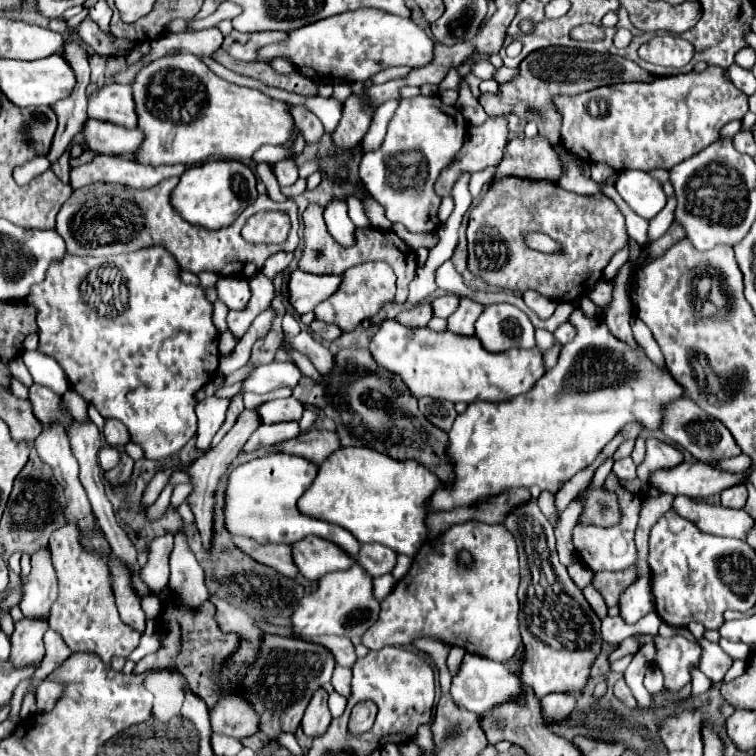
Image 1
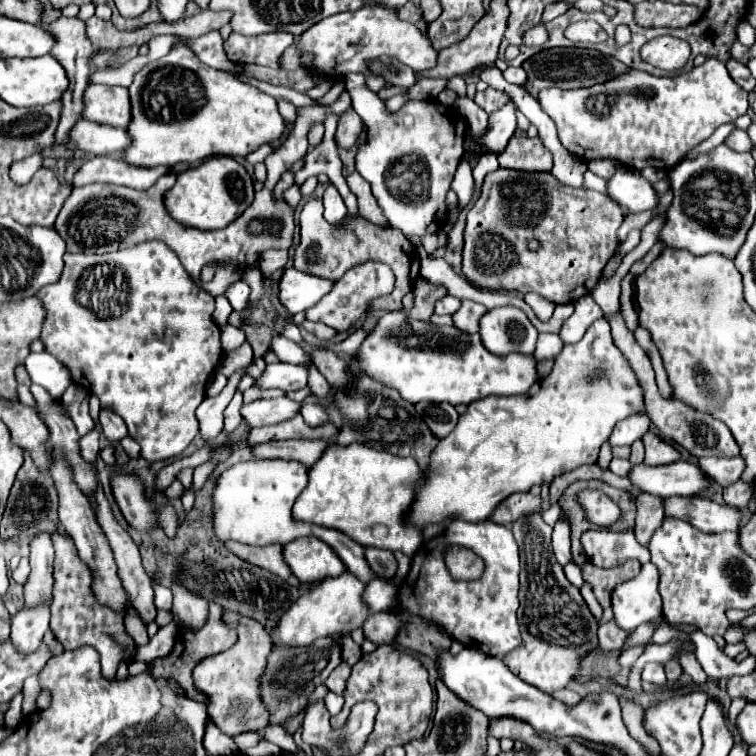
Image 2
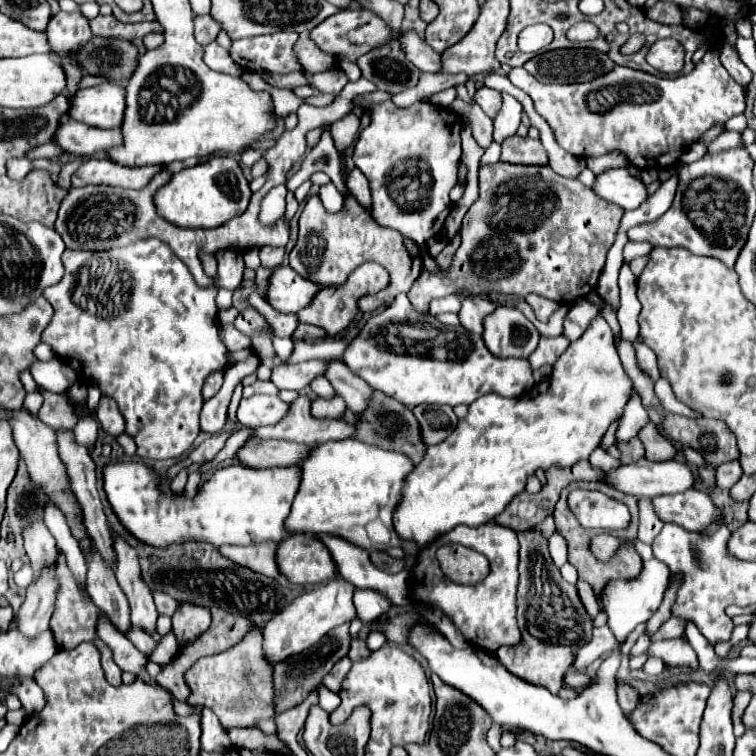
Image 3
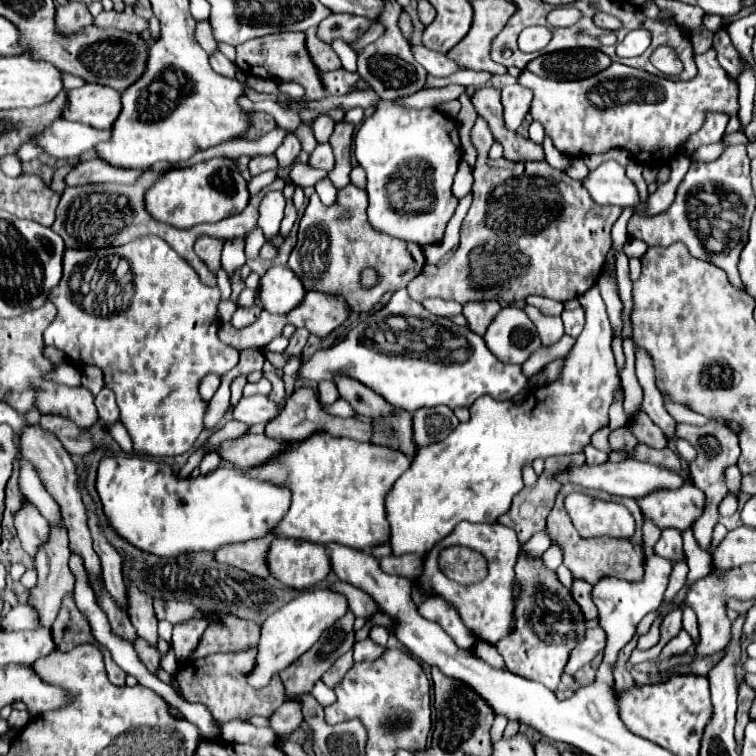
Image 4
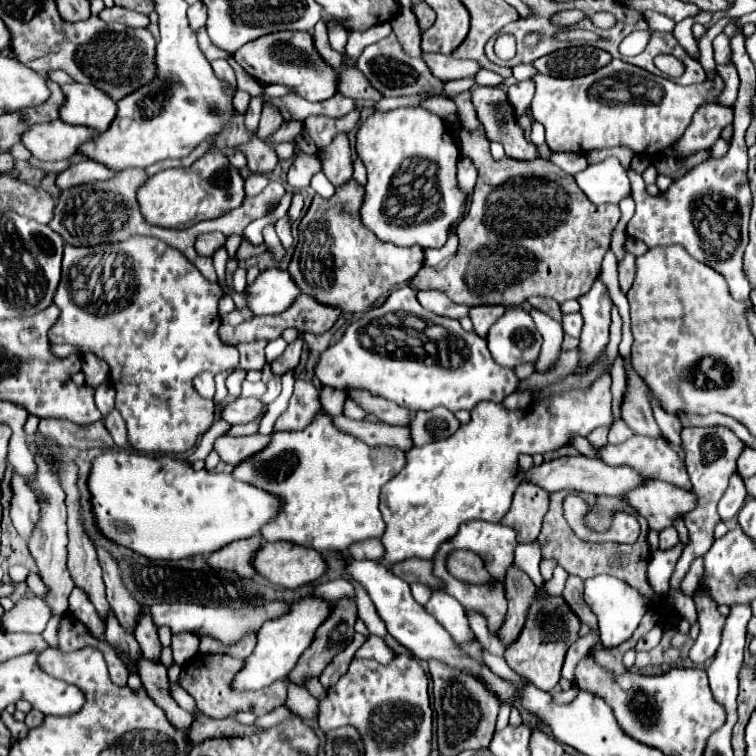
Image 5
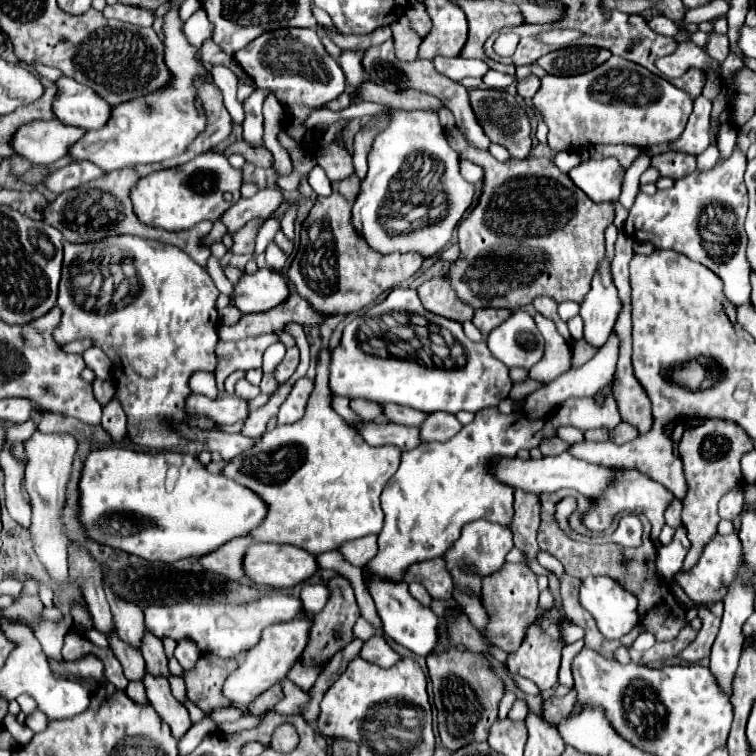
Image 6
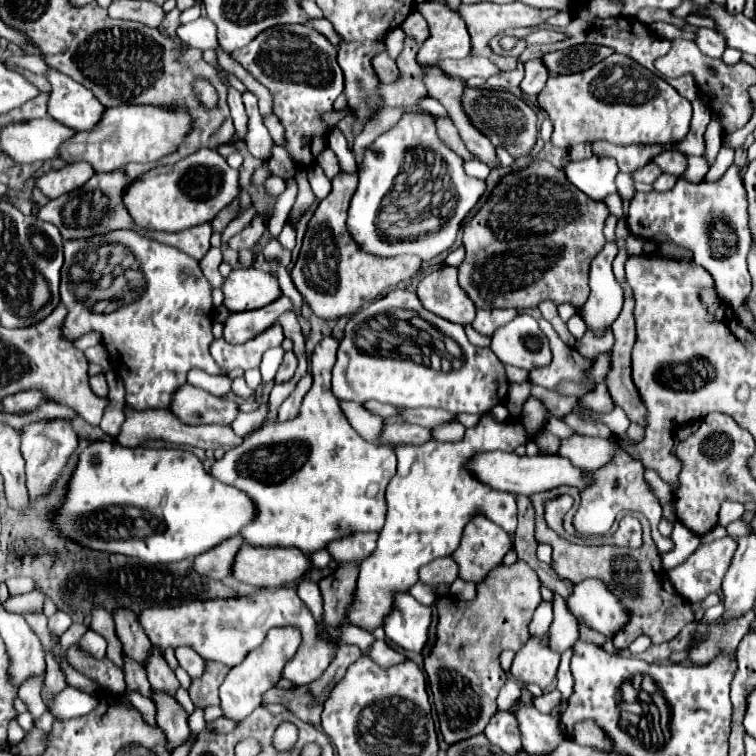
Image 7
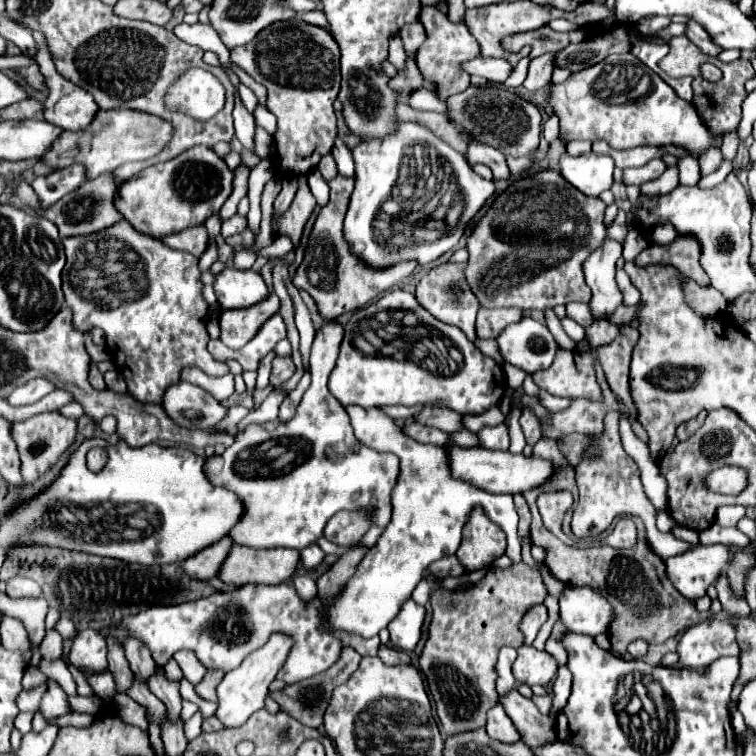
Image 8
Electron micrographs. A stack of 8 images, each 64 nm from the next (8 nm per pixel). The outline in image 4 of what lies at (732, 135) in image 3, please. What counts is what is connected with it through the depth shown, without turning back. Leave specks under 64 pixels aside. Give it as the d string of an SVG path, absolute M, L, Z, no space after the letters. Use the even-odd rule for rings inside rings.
M716 142L716 144L708 144L708 146L700 146L700 150L694 152L692 160L712 160L716 156L720 156L724 152L724 144Z

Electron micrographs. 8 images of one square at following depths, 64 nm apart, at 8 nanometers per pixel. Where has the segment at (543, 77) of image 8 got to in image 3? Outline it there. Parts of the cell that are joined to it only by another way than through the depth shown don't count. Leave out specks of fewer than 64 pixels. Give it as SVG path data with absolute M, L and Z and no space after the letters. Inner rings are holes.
M502 94L504 104L498 112L498 116L494 118L494 142L502 144L506 138L514 136L518 126L520 126L520 118L522 118L522 106L516 98L512 98L510 94Z

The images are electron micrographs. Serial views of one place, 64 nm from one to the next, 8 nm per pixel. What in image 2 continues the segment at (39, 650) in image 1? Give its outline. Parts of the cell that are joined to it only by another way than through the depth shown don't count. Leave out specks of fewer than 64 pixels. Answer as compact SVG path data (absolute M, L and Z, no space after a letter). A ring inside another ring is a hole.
M50 602L38 604L34 608L22 608L12 618L10 642L20 654L32 654L38 650L44 632L48 630Z

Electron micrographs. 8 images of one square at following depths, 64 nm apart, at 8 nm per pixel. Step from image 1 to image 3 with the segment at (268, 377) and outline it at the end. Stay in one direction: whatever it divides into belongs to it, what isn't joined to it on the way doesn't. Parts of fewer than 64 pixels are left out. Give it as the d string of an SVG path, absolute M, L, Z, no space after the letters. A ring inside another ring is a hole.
M308 360L300 364L280 364L272 368L270 380L280 390L304 390L314 376L324 374L326 360Z

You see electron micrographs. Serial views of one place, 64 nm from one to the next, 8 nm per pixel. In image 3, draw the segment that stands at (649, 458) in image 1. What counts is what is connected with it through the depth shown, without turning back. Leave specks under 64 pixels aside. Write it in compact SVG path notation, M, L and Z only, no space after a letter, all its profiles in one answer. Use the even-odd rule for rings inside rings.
M654 424L644 426L640 430L638 438L642 440L642 444L646 448L646 460L650 460L650 462L664 462L664 460L672 460L676 456L676 448L672 446L672 442L666 440Z

